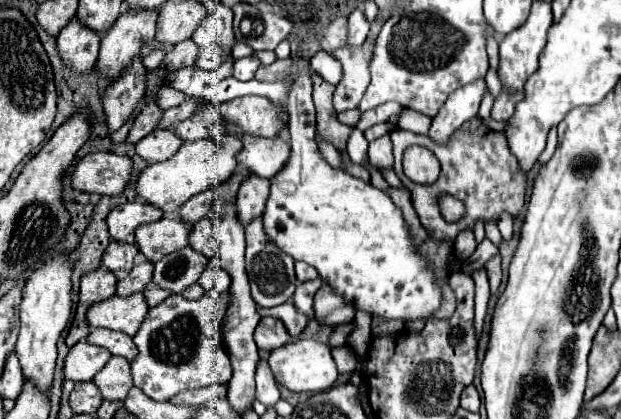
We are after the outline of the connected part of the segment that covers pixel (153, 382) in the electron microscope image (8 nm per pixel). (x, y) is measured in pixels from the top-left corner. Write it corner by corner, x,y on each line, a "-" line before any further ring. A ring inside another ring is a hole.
205,291
201,299
189,301
183,295
169,295
159,305
151,307
139,333
133,337
139,355
131,361
131,375
135,387
155,401
169,401
185,389
209,387
227,383
231,377
231,363
221,341
221,325
231,303
231,293

